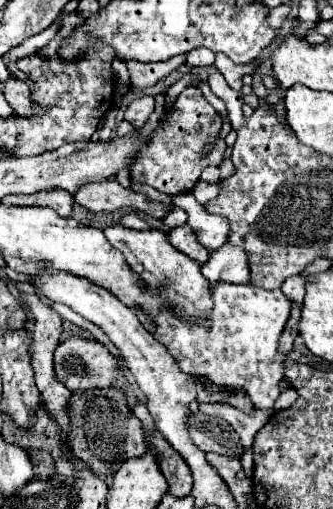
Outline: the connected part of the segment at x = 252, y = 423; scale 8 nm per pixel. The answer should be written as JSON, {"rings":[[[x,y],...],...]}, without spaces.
{"rings":[[[199,403],[199,411],[205,415],[215,415],[215,417],[229,421],[231,427],[237,431],[237,435],[241,437],[243,451],[253,447],[257,431],[269,421],[269,417],[273,413],[273,411],[261,411],[261,409],[243,413],[231,405],[223,405],[223,403]]]}

